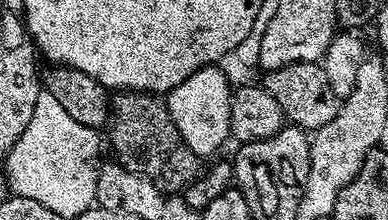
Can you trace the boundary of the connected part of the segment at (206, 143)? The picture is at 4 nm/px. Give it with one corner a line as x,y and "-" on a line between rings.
211,66
196,70
192,78
184,78
180,86
171,92
165,93
166,109
176,122
176,130
180,130
180,138
200,158
213,157
218,147
225,140
231,139
230,134
230,93
232,84
226,81
226,76
221,72
221,67

